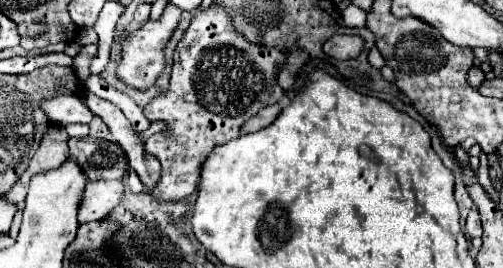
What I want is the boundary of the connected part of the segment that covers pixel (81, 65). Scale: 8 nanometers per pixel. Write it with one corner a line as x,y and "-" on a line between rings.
89,45
89,47
83,47
75,57
73,57
73,71
79,75
79,81
85,83
89,77
91,77
91,61
93,57
97,55
97,45

